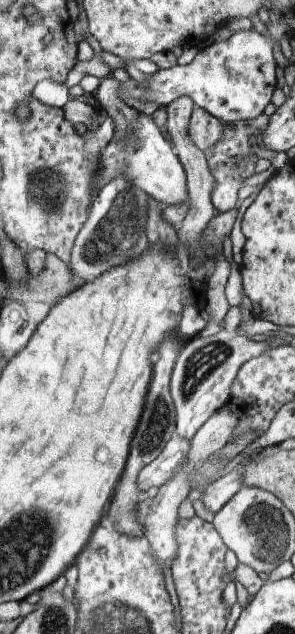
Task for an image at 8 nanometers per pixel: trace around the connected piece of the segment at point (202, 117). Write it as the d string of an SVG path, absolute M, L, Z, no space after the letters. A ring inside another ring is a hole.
M197 107L190 119L190 138L199 148L207 151L223 137L224 128L215 116Z

